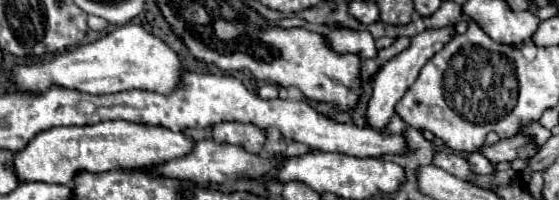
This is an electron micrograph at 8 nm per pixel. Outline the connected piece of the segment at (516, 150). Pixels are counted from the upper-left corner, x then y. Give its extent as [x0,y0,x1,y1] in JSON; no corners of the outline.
[480,135,538,165]

